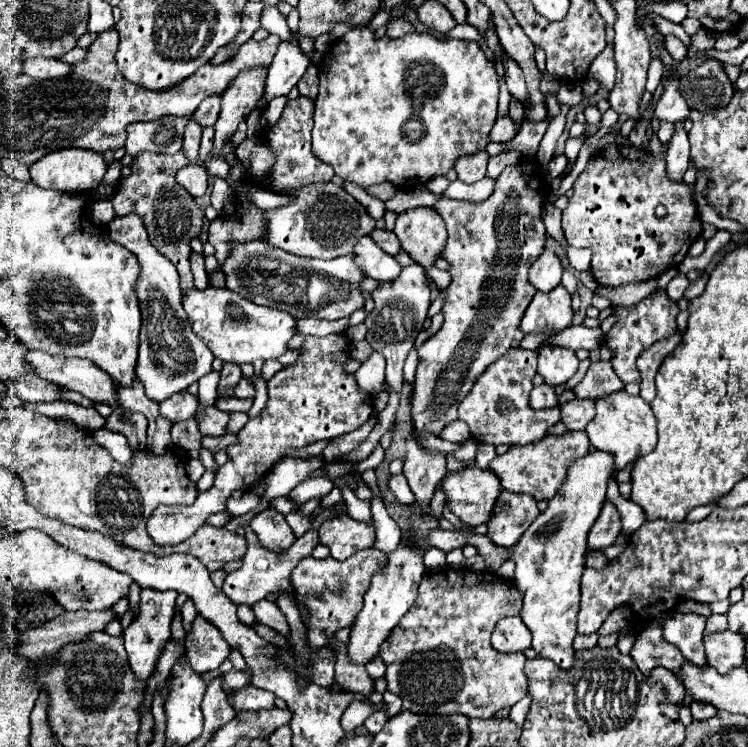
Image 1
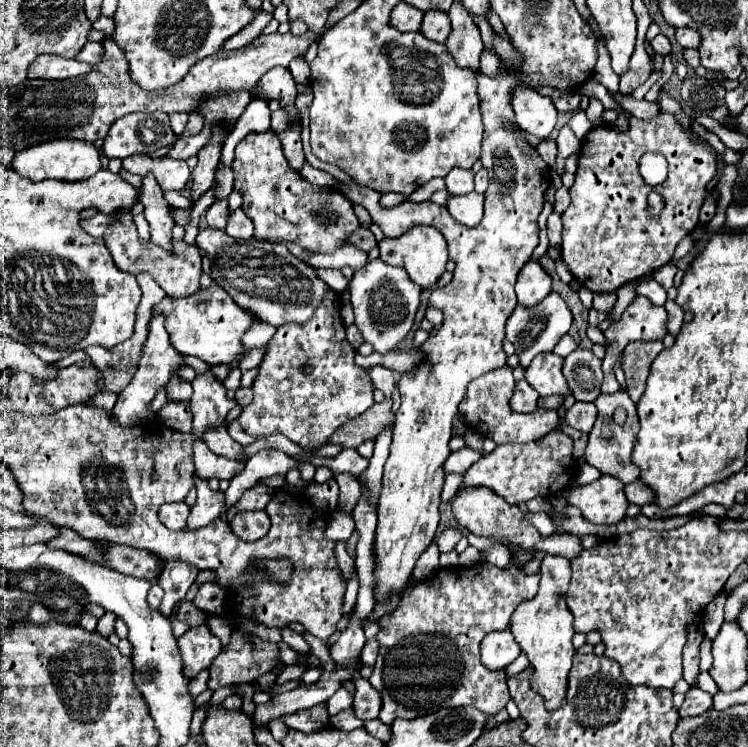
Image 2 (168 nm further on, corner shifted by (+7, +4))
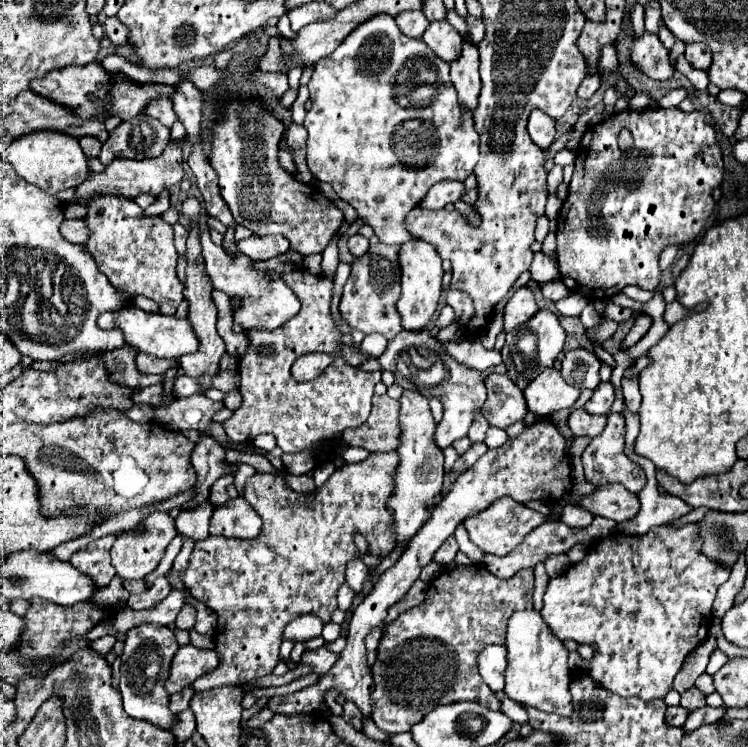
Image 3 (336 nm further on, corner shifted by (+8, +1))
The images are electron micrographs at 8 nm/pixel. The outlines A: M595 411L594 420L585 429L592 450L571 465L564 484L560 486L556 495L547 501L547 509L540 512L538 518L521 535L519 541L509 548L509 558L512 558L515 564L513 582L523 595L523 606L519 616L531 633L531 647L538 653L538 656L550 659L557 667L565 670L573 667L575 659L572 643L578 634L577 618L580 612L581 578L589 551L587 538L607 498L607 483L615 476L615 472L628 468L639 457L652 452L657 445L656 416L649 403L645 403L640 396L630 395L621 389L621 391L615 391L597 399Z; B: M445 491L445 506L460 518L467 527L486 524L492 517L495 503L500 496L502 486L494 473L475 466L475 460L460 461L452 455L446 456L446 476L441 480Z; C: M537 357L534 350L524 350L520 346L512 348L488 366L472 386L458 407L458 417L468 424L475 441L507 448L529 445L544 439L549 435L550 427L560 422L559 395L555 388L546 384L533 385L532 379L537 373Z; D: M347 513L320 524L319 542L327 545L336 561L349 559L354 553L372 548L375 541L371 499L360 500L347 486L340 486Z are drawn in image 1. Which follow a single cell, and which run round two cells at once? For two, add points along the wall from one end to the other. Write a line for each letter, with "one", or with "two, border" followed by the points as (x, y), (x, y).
A: two, border (592, 449), (608, 452), (613, 458), (615, 471)
B: two, border (474, 466), (462, 467), (446, 476)
C: two, border (535, 386), (528, 395), (528, 401), (532, 408), (557, 407)
D: two, border (346, 514), (361, 522), (372, 524)

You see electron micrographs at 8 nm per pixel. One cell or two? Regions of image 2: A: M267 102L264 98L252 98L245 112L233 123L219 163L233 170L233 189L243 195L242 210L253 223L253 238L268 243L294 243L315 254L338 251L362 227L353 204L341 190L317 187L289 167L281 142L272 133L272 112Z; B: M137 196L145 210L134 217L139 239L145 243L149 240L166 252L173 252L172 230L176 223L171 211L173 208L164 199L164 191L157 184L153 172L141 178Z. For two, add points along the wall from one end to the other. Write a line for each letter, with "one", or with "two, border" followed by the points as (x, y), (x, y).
A: two, border (270, 130), (249, 132), (234, 147), (230, 165)
B: two, border (141, 214), (148, 225), (150, 239)

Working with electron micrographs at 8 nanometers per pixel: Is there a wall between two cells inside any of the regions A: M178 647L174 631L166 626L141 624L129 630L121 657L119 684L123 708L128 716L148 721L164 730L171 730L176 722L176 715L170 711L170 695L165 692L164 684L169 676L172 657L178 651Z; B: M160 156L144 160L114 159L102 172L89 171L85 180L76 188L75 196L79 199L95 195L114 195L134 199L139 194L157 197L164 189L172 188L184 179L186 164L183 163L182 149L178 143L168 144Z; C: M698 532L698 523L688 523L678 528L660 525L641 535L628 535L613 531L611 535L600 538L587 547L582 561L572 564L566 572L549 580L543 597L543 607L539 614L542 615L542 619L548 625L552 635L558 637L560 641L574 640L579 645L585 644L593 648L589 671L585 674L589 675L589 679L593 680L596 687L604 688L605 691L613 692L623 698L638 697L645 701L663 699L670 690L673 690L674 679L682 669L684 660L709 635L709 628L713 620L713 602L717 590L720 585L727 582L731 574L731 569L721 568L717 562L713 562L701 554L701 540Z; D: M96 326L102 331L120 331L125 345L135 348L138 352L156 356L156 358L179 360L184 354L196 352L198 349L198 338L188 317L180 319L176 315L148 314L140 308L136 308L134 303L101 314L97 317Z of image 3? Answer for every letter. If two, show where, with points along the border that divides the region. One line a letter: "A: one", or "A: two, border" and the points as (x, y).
A: one
B: one
C: one
D: one

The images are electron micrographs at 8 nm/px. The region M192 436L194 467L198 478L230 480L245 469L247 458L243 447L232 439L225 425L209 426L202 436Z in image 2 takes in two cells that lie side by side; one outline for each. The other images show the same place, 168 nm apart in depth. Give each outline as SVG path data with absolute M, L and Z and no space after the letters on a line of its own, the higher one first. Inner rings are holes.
M225 425L209 426L202 433L202 438L213 453L222 457L228 457L228 459L233 459L237 462L246 462L247 458L244 456L243 447L232 439Z
M192 434L194 452L194 467L196 468L196 476L200 479L208 480L211 478L230 480L235 475L243 472L245 463L237 462L228 457L217 455L207 447L202 436Z

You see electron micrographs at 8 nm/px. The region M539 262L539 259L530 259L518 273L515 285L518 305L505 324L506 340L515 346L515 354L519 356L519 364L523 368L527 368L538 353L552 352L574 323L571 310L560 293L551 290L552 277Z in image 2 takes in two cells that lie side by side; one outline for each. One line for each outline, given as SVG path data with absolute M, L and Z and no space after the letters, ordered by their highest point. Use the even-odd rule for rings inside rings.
M530 259L518 273L515 292L518 304L524 307L538 305L552 291L552 277L539 262L539 259Z
M551 291L538 305L524 307L518 304L515 307L505 324L506 340L511 341L515 346L519 364L527 368L538 353L552 352L558 341L568 333L572 323L574 323L573 314L560 293Z

